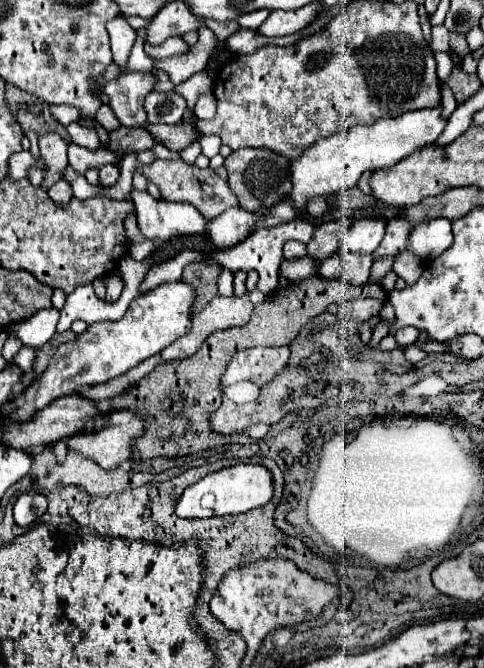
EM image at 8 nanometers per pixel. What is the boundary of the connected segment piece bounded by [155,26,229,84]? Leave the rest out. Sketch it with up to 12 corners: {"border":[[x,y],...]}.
{"border":[[199,28],[199,40],[191,54],[155,62],[179,84],[201,72],[211,50],[229,48],[207,28]]}

